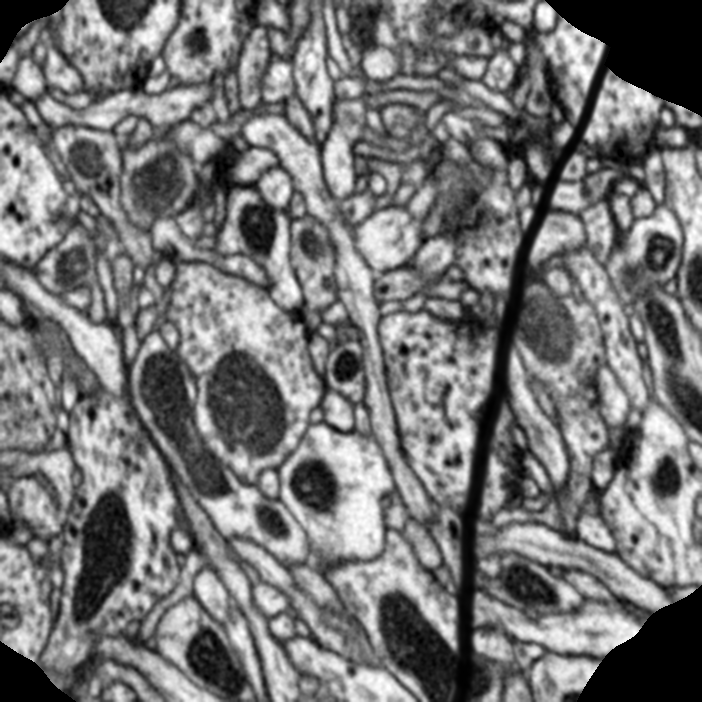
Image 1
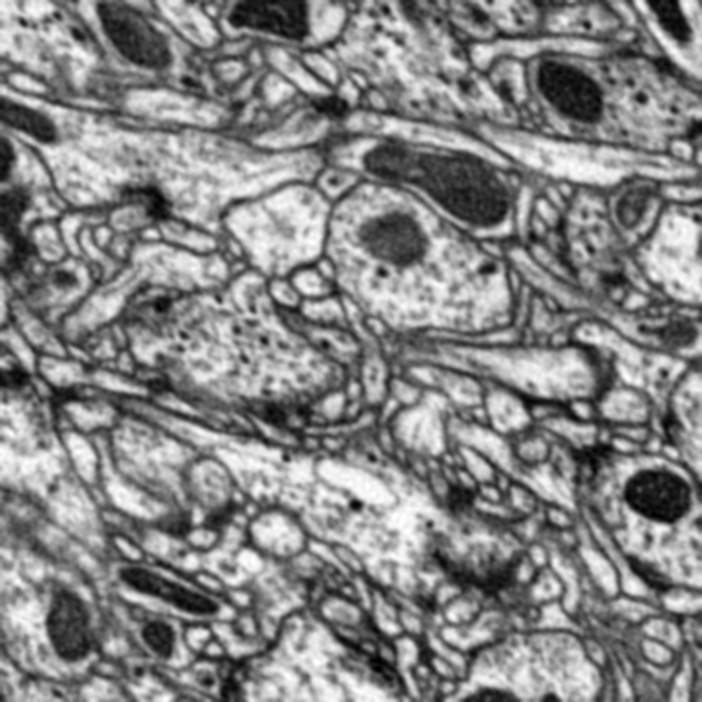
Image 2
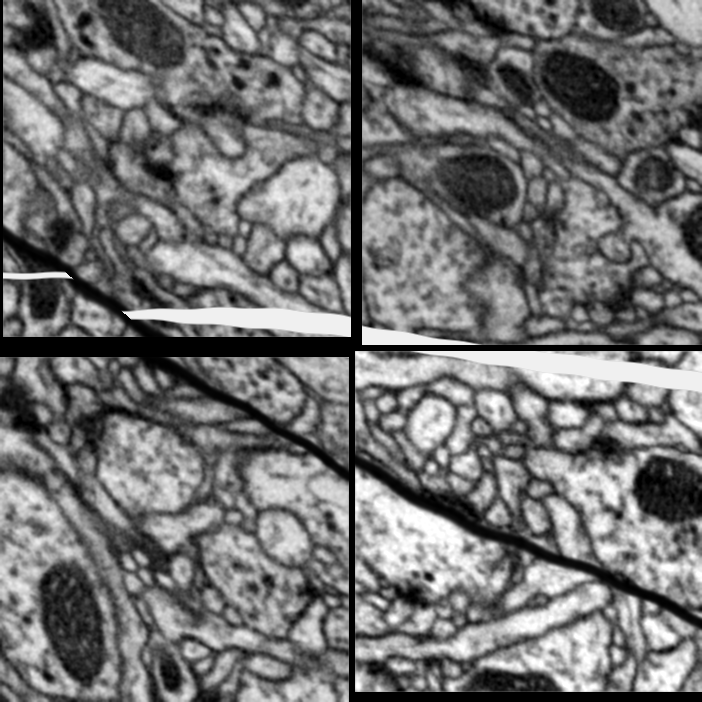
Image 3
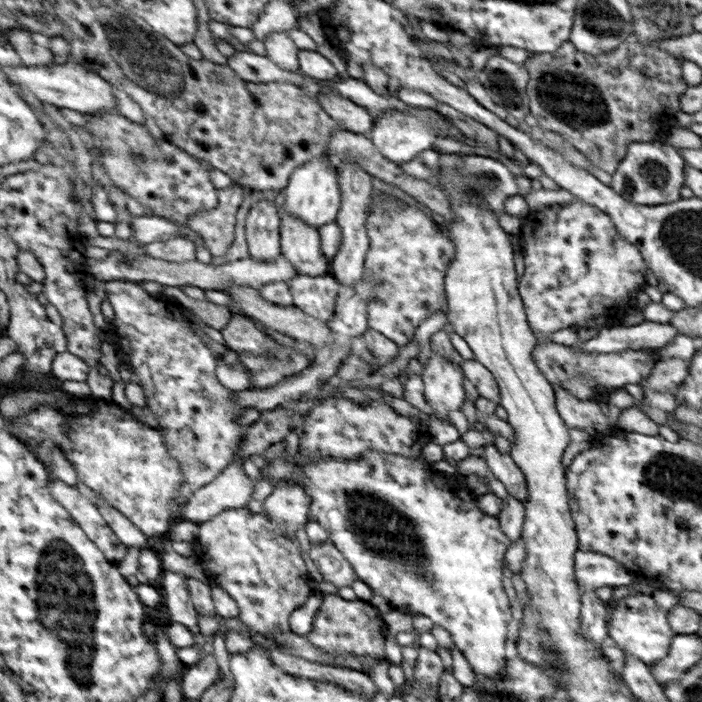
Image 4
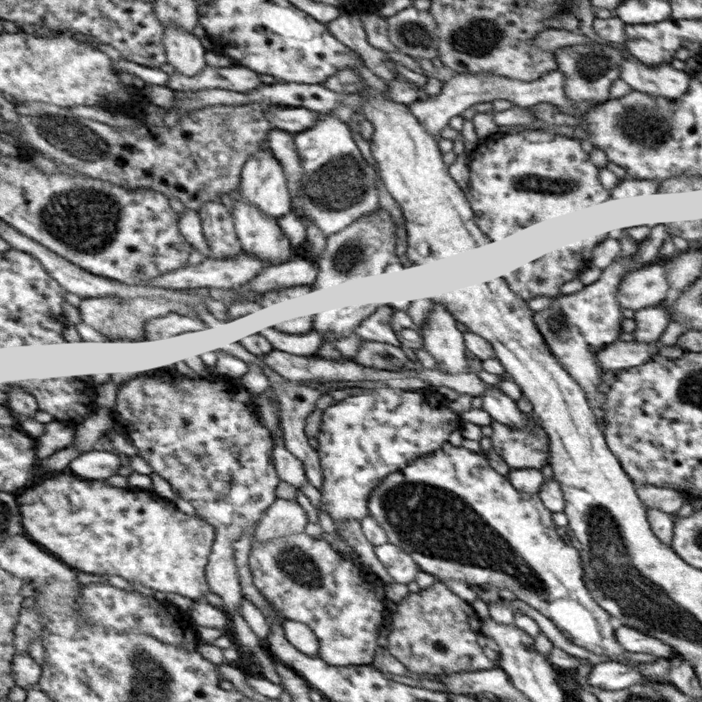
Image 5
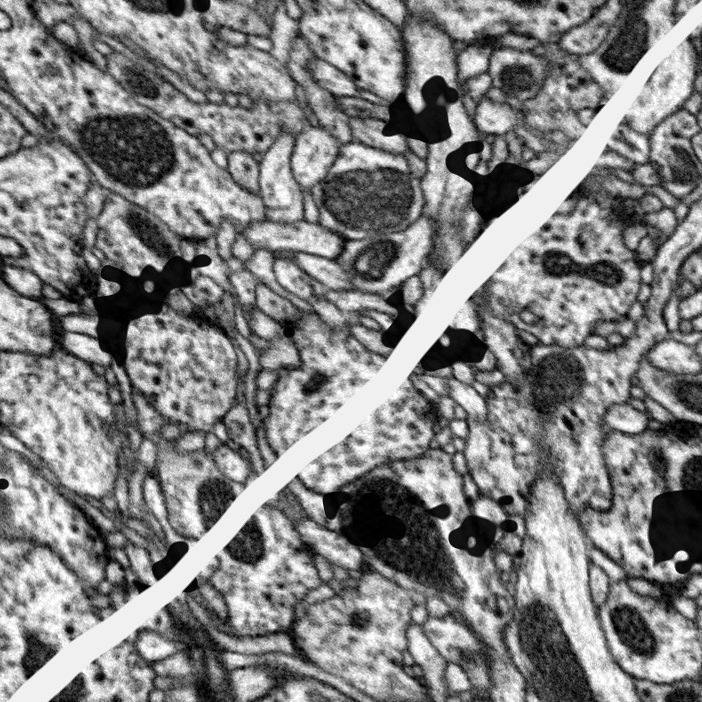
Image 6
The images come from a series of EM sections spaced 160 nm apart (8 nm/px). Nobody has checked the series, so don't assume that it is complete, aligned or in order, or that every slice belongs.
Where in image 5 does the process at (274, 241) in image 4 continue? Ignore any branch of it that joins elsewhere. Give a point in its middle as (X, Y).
(221, 232)

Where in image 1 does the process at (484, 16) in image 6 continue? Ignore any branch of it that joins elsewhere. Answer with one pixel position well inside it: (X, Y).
(11, 594)

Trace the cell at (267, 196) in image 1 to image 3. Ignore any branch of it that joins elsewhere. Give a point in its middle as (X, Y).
(494, 407)

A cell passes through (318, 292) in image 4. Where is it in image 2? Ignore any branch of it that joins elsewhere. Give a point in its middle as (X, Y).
(329, 312)

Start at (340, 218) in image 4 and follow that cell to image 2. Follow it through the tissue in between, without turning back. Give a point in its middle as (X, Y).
(376, 368)

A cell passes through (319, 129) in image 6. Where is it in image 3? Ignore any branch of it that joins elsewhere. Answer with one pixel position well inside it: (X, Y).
(306, 196)

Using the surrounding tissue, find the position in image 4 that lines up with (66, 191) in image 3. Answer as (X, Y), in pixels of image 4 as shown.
(69, 196)

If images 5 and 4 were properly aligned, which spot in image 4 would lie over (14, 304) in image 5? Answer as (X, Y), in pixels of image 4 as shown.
(43, 216)

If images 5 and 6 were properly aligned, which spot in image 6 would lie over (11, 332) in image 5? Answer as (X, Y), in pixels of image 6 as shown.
(35, 232)

